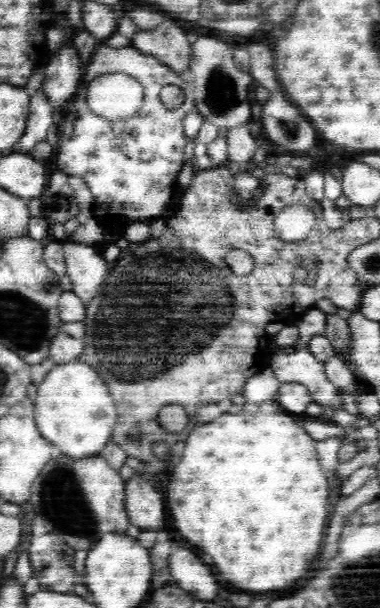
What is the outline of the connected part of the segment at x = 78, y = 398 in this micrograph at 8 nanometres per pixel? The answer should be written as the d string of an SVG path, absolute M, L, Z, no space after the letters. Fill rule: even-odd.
M82 360L54 365L37 386L34 404L35 423L40 434L73 459L98 456L111 441L119 416L108 386L96 378L92 366L86 366Z

